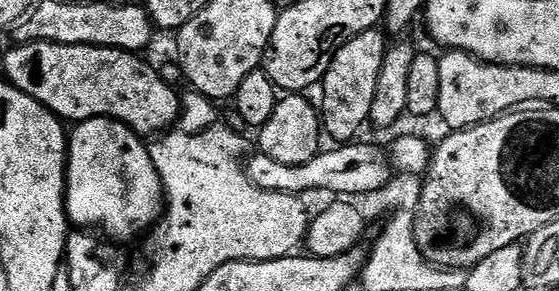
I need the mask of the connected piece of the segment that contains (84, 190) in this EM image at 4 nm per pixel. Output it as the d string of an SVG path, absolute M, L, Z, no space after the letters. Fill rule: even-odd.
M87 119L85 123L75 124L74 130L76 132L71 132L68 140L68 169L64 189L64 212L68 214L69 224L76 229L105 231L100 233L115 242L130 241L143 231L151 232L166 210L166 196L158 169L154 169L154 161L150 161L145 140L117 119Z

